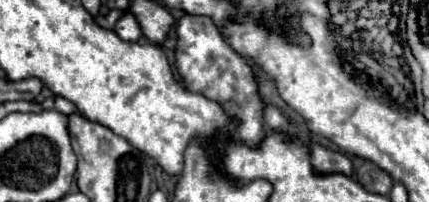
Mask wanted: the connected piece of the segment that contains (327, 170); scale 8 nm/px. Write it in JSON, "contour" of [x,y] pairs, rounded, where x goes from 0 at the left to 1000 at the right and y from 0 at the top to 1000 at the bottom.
{"contour":[[[730,713],[725,733],[725,822],[730,822],[730,851],[739,861],[781,861],[781,851],[804,871],[823,861],[818,792],[804,762],[762,743],[748,713]]]}

